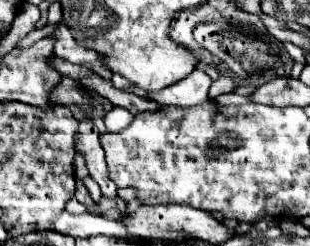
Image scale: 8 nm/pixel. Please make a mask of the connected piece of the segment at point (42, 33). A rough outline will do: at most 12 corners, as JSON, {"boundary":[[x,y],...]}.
{"boundary":[[47,24],[31,32],[16,47],[26,49],[33,42],[55,32],[59,24]]}

